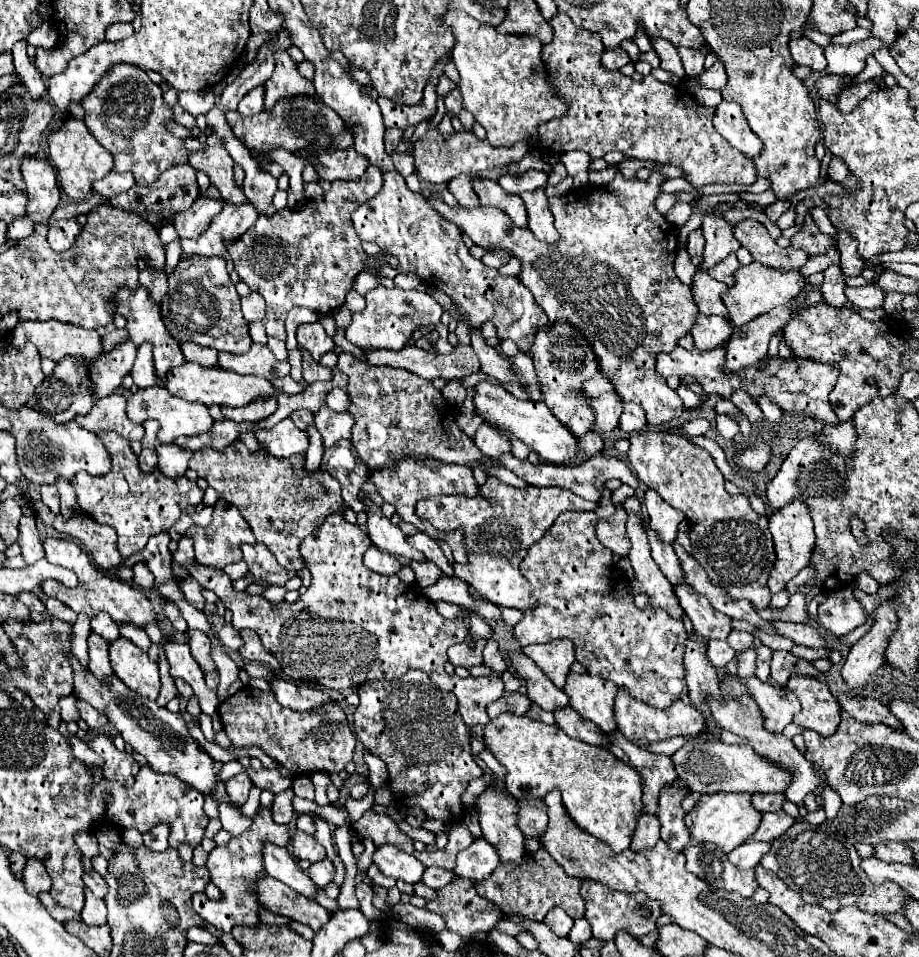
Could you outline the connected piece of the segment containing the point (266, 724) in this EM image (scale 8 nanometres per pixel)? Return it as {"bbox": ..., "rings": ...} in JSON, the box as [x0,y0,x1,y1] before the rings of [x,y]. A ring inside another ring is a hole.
{"bbox":[218,687,354,775],"rings":[[[242,687],[238,693],[224,699],[218,707],[224,733],[234,747],[260,747],[272,761],[286,767],[292,775],[310,775],[312,771],[338,773],[352,761],[354,735],[342,709],[334,703],[316,711],[298,713],[276,703],[272,691]]]}

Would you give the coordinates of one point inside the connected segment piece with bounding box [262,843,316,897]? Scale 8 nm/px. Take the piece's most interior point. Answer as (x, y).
(278, 863)

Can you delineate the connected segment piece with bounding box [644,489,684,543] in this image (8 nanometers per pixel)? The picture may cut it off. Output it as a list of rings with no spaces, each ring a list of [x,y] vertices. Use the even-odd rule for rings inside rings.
[[[648,489],[646,497],[644,497],[644,509],[648,513],[648,521],[650,527],[656,529],[656,533],[660,535],[660,539],[664,539],[666,543],[672,543],[676,539],[678,533],[678,525],[684,519],[682,511],[676,511],[674,507],[670,507],[656,489]]]

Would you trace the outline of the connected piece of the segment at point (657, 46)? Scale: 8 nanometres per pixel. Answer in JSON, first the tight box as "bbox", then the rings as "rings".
{"bbox":[650,39,684,79],"rings":[[[650,39],[654,51],[658,53],[660,57],[660,67],[666,69],[666,71],[672,71],[674,75],[678,75],[680,79],[684,77],[684,67],[682,67],[682,59],[676,51],[676,47],[672,43],[668,43],[666,39]]]}

